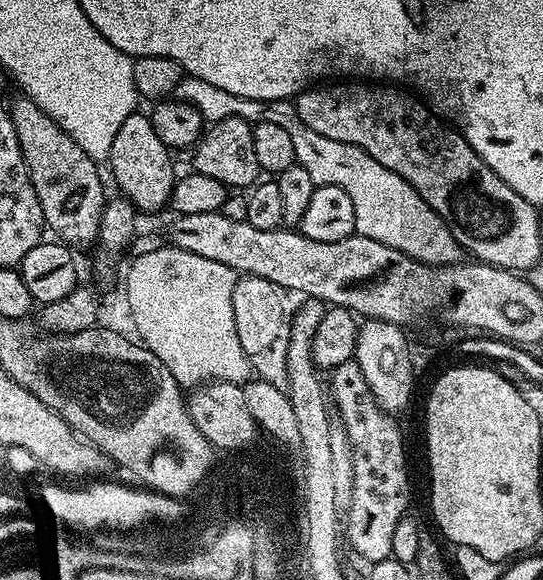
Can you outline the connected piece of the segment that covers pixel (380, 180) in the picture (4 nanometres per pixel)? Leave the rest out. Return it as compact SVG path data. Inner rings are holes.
M288 100L285 102L268 102L265 110L266 117L273 124L279 125L290 137L293 143L293 152L297 165L305 168L309 172L309 177L313 179L313 184L317 186L336 186L348 194L349 200L353 200L353 216L355 217L355 233L369 236L369 240L381 240L381 244L389 244L389 248L397 248L402 254L407 254L410 258L416 258L419 262L426 262L428 266L454 266L462 263L465 258L463 246L457 242L453 232L445 224L445 220L425 200L413 187L397 172L389 172L385 164L377 164L369 152L357 148L353 144L341 144L341 140L329 140L329 136L321 136L318 132L301 120L296 110L296 103Z

